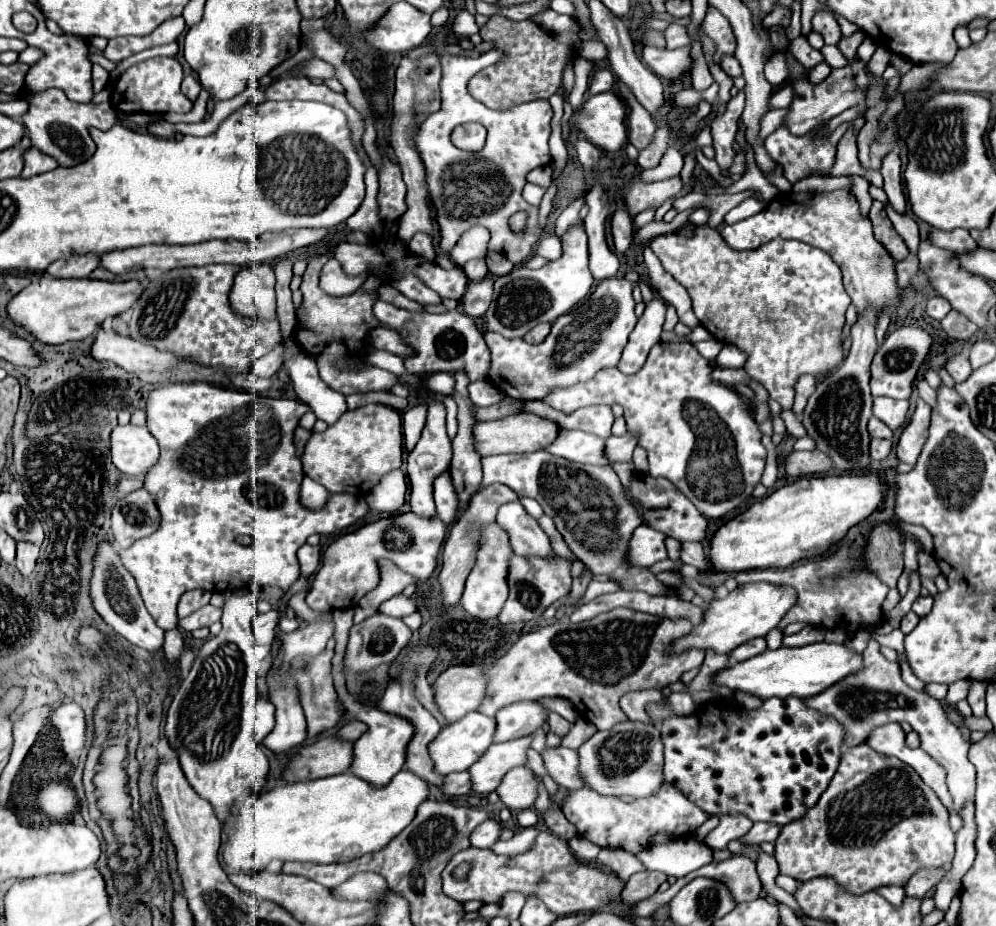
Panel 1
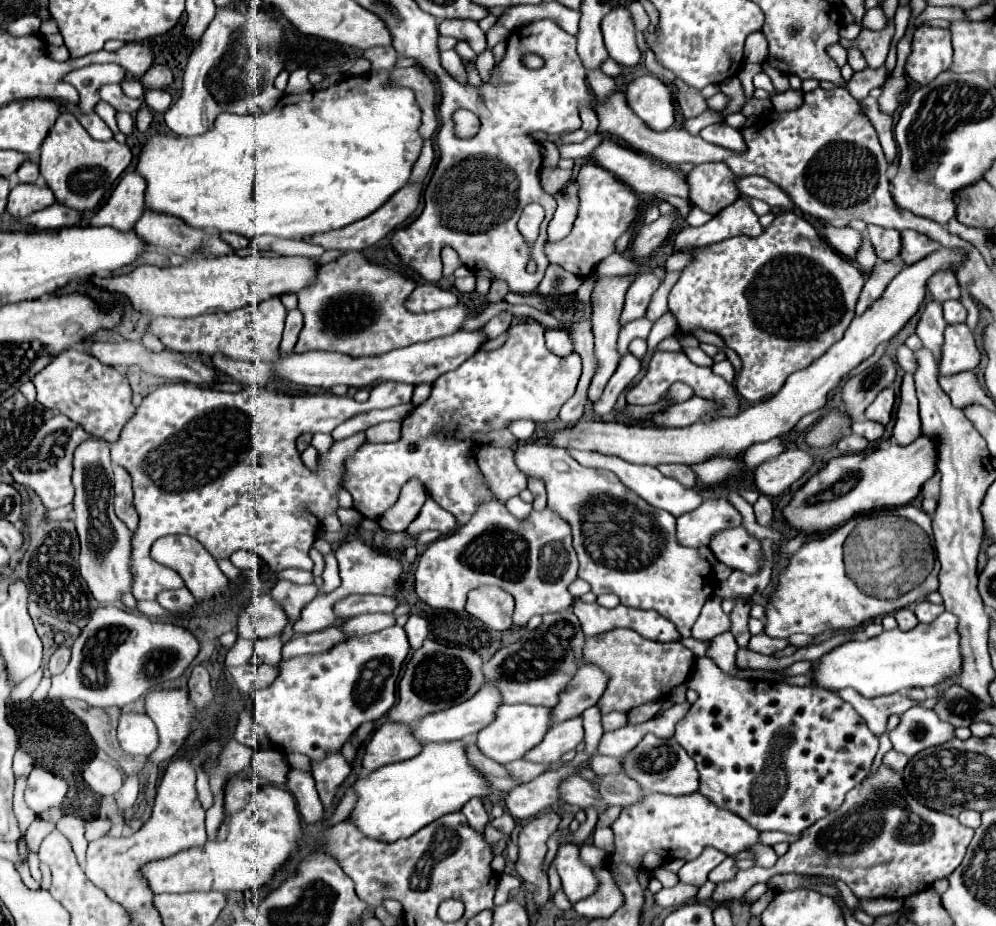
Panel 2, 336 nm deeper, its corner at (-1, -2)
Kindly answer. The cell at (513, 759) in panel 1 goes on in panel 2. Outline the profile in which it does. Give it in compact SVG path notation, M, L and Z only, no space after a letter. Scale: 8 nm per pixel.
M574 717L562 723L554 723L552 729L546 733L544 741L530 749L524 759L532 763L544 763L552 765L558 763L560 757L572 749L578 747L578 743L584 741L584 729L582 729L582 717Z

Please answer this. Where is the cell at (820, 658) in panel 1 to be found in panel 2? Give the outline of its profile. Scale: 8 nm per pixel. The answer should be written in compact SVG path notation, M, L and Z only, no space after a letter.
M944 611L932 623L918 623L912 631L882 631L878 637L848 641L820 661L814 667L814 681L818 687L828 691L840 691L844 687L856 689L864 697L890 695L912 687L936 687L946 679L960 677L962 673L962 653L960 653L960 635L958 619Z

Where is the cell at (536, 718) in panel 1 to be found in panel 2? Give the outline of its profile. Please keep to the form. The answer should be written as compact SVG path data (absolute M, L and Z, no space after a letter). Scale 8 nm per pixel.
M584 663L570 683L572 685L568 685L564 693L560 693L560 703L554 707L552 713L554 723L572 719L586 711L588 707L596 705L600 693L604 693L604 687L608 685L608 675L596 669L596 665Z

